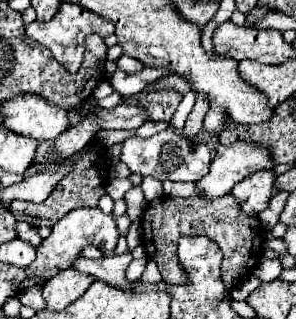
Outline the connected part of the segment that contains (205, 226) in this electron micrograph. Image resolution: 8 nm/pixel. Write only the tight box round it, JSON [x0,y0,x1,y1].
[141,195,263,287]

